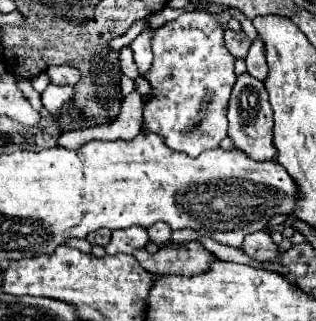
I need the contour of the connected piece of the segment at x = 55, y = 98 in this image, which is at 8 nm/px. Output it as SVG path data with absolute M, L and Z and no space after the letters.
M50 84L40 96L42 96L42 106L48 112L56 112L70 100L72 86L54 86L54 84Z

